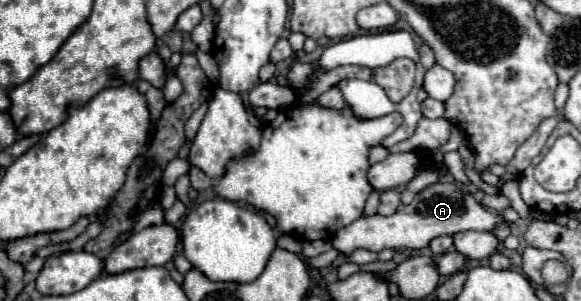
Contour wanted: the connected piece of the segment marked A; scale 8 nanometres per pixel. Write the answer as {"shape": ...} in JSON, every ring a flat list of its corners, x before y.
{"shape":[[444,182,444,184,432,184,420,194,414,196,410,206,398,208,390,216,380,216,372,214,366,216,362,214,358,220,354,220,350,226,344,226,336,232,332,246,340,254,352,254,356,248,368,248,374,252,380,252,384,248,410,248,410,250,420,250,430,244,432,238,444,236,444,234,458,234,464,230,476,230,476,232,492,232,500,226,504,226,506,220,502,214,486,210,480,202,476,202,470,194,460,190,456,184]]}

